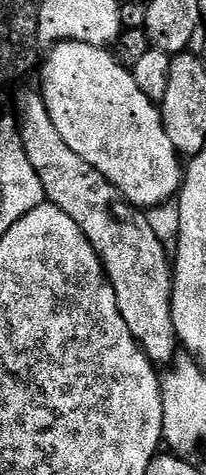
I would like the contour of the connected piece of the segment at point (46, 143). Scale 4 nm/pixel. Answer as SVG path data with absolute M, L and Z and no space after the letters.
M37 88L19 91L16 116L24 152L28 154L32 167L36 167L40 183L44 183L46 201L60 207L64 215L70 216L76 227L84 231L84 239L92 243L92 251L96 251L102 260L106 278L116 291L120 315L124 315L128 331L132 331L136 343L155 366L169 366L180 349L176 327L172 323L170 302L174 290L172 261L167 246L156 239L156 231L152 231L149 216L134 212L127 217L118 217L114 210L114 204L120 201L118 190L108 183L108 179L104 179L104 175L100 175L100 171L96 171L96 167L92 167L92 163L84 163L84 159L80 159L80 155L76 155L76 151L64 143Z

